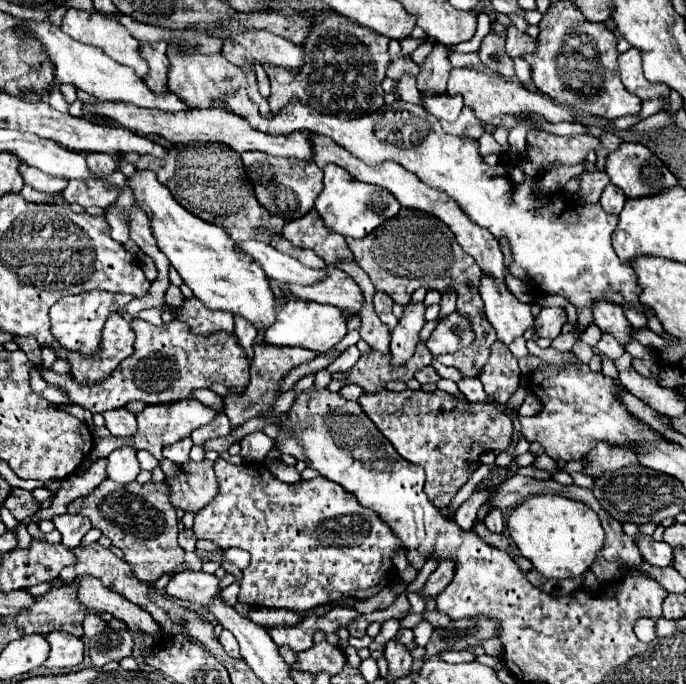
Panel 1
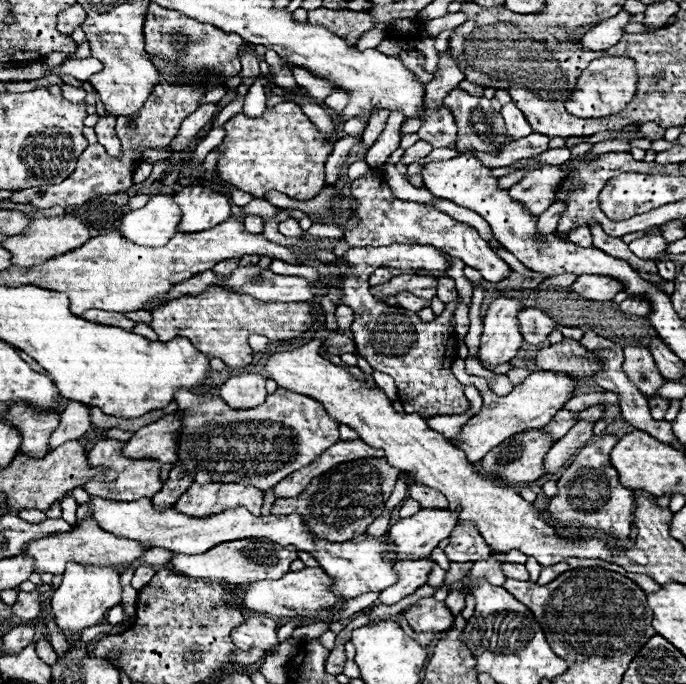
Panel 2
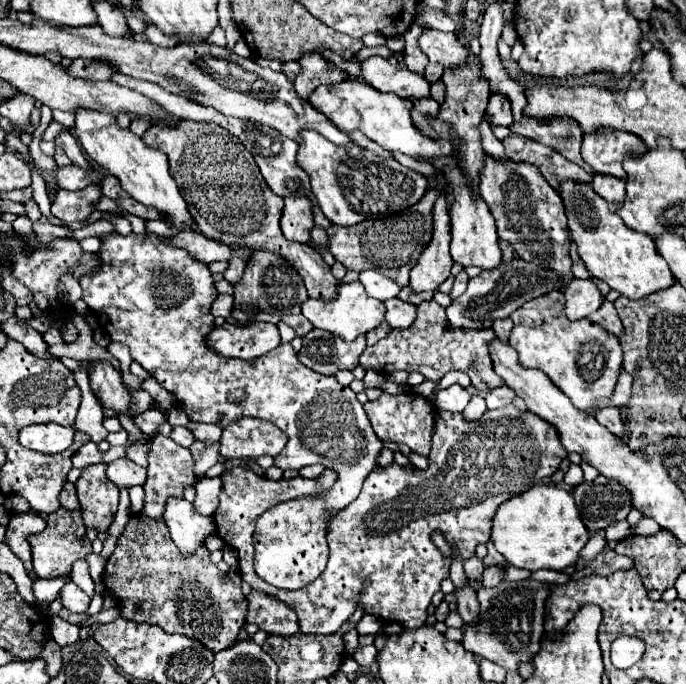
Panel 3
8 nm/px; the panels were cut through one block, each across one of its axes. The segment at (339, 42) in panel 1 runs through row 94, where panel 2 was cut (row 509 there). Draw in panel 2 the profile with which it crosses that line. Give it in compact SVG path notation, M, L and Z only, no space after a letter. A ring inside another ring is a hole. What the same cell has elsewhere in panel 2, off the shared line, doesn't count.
M364 458L344 462L312 480L310 486L304 488L304 492L300 492L300 496L294 496L292 500L276 500L270 512L272 514L298 512L318 538L344 542L358 534L364 534L366 528L382 514L398 474L400 470L392 468L384 458Z

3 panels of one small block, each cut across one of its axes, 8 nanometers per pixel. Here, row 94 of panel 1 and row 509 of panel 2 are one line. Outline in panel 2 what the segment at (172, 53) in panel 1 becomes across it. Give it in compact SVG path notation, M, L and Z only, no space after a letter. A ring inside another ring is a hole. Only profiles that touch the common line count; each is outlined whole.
M192 484L174 508L182 514L202 518L236 506L248 506L254 516L262 516L264 492L250 484Z

